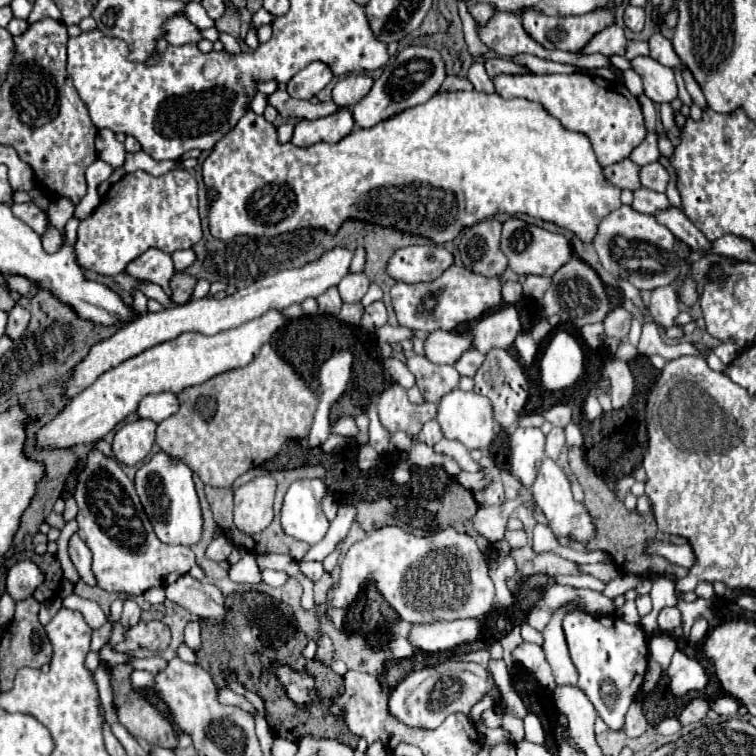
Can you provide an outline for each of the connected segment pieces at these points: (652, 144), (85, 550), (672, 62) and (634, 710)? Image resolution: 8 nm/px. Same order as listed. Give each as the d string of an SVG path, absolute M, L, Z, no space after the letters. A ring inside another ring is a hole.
M653 131L653 133L647 133L645 141L631 153L631 159L637 161L637 165L647 165L647 163L653 163L653 161L659 161L661 157L661 151L657 147L657 139L659 135Z
M77 533L69 541L69 557L71 557L71 561L73 561L79 577L87 585L95 587L97 581L95 581L95 575L91 571L91 553L89 553L89 547L85 545L85 541L81 541L81 537Z
M655 31L655 35L649 39L649 47L651 47L651 57L655 61L659 61L661 65L669 67L669 69L679 69L683 71L681 59L677 57L677 53L673 51L673 45L667 37L663 37L659 31Z
M633 701L633 705L629 707L627 711L627 717L625 717L625 733L629 737L639 737L641 733L645 733L647 729L647 719L643 715L643 709L641 709L641 703L639 701Z

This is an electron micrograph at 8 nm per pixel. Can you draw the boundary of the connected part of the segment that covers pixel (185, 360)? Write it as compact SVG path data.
M269 309L261 317L249 323L243 323L241 327L227 329L211 337L201 333L183 333L171 341L145 349L143 353L105 371L93 385L89 385L77 397L73 397L73 401L51 423L39 429L37 443L41 447L49 447L49 445L75 447L79 443L99 441L125 417L135 413L139 401L145 395L161 393L165 389L179 393L187 387L201 385L215 375L249 365L257 357L259 349L265 343L269 343L271 335L285 323L287 323L287 317L279 309Z

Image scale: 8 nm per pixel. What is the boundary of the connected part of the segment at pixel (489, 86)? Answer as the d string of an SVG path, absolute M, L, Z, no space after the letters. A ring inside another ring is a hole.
M475 63L471 69L469 69L469 81L473 83L473 87L475 87L475 91L479 91L479 93L495 93L495 87L493 87L493 81L489 79L489 75L485 73L485 67L483 67L483 63Z

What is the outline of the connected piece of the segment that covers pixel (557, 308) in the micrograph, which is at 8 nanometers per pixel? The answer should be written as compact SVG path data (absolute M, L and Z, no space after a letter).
M573 257L553 275L553 285L541 299L541 309L547 317L559 315L563 321L571 321L573 325L583 327L587 323L603 323L611 311L611 305L609 305L605 287L601 279L597 277L597 273L587 263Z

